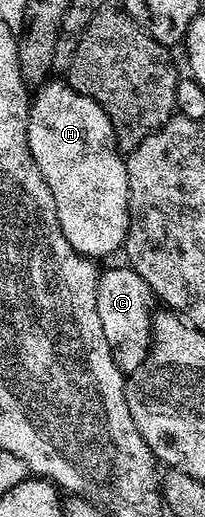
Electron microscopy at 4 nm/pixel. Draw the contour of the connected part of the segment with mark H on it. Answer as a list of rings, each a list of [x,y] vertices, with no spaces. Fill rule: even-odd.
[[[46,80],[32,94],[31,104],[29,106],[29,122],[27,123],[27,143],[29,144],[29,150],[39,167],[39,171],[43,175],[43,179],[47,183],[47,187],[51,187],[51,195],[55,199],[55,211],[59,215],[59,227],[63,231],[63,235],[67,235],[67,243],[71,243],[71,247],[75,252],[80,253],[83,257],[90,259],[109,257],[116,249],[118,252],[124,246],[125,237],[129,234],[129,188],[127,187],[126,158],[123,156],[121,150],[117,148],[117,140],[113,134],[111,119],[107,119],[103,107],[99,107],[99,103],[95,103],[95,99],[91,99],[87,95],[79,95],[79,91],[72,89],[68,80],[53,80]]]

